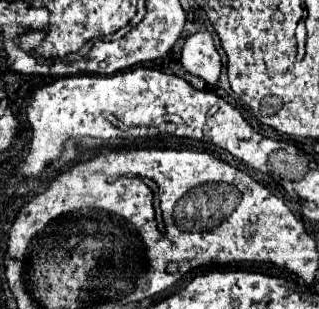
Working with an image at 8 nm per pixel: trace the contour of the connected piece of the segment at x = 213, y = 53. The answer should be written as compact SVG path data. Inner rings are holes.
M209 31L193 33L185 39L181 63L191 75L199 75L209 85L217 83L221 73L221 57L213 45L213 37Z

